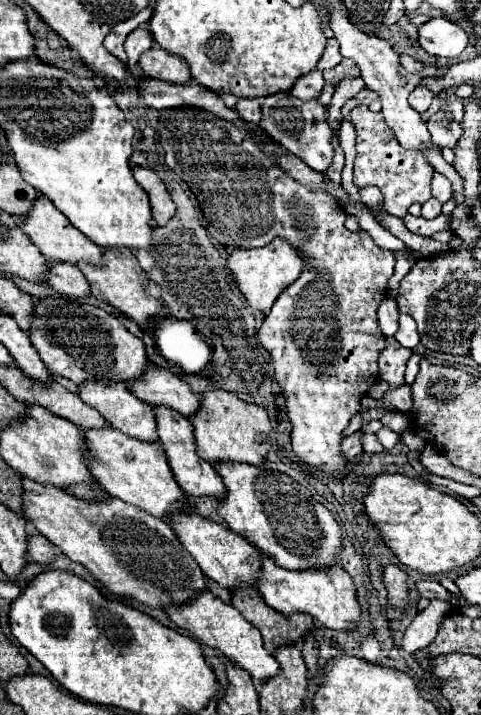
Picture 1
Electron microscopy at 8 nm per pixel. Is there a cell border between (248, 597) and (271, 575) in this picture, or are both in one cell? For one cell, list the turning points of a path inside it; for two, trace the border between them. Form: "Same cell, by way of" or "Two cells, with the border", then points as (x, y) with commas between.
Two cells, with the border (256, 586), (261, 597), (263, 597), (269, 607), (279, 611), (279, 613), (286, 617), (294, 614), (309, 614), (311, 617), (314, 617), (316, 622)

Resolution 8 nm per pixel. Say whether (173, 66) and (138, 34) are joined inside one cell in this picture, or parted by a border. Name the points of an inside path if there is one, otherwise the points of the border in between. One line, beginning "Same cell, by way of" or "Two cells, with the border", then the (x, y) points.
Two cells, with the border (138, 66), (138, 60), (140, 59), (140, 56), (145, 51), (151, 49), (151, 47), (155, 43)

